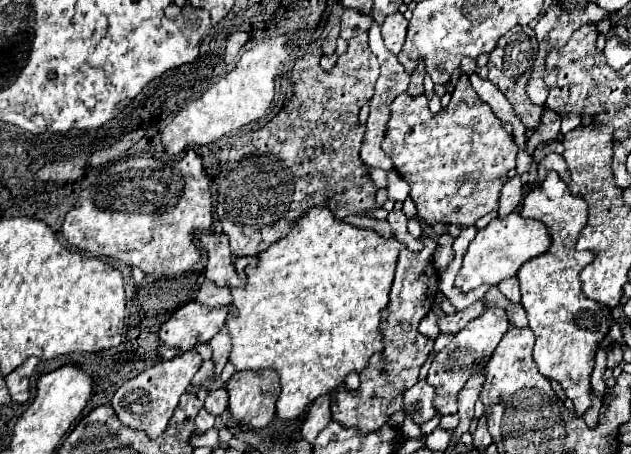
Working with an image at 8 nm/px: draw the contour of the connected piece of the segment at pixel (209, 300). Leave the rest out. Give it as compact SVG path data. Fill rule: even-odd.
M203 281L203 285L197 291L195 301L201 305L209 305L209 307L229 305L231 303L231 291L229 291L229 287L213 287L211 281Z

